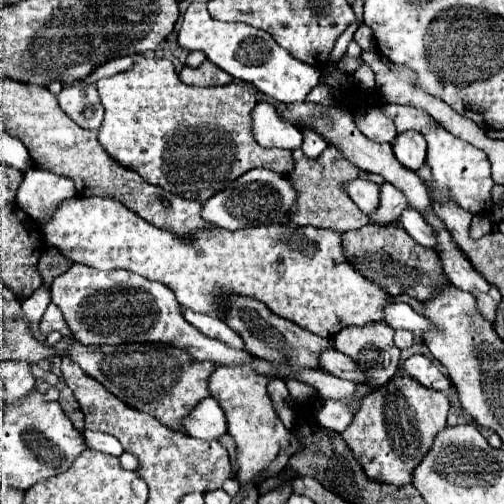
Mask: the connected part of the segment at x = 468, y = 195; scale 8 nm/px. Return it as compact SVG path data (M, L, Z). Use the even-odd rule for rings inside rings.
M355 89L351 95L343 93L341 103L355 109L355 111L365 109L365 107L379 107L395 123L397 133L405 133L409 129L415 129L425 137L425 141L427 141L427 163L431 167L431 183L429 185L432 188L431 195L437 203L443 203L447 199L455 199L455 203L459 207L467 209L473 215L477 215L481 211L485 211L485 213L493 211L491 191L493 191L495 183L491 179L491 163L489 163L485 151L469 145L467 141L453 137L443 127L437 127L437 123L433 121L433 117L425 109L387 103L379 93L365 93L361 89Z

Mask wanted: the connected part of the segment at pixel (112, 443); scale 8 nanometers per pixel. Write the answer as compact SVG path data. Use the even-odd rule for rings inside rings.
M85 431L85 441L87 441L87 447L89 447L89 449L101 451L101 453L109 453L109 455L115 455L115 457L119 457L119 455L123 453L121 443L119 443L115 437L105 435L105 433Z

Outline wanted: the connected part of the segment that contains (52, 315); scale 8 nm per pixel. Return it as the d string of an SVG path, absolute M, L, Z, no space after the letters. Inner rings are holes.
M49 303L49 307L47 307L47 311L45 311L45 315L43 315L39 327L41 327L43 333L59 331L63 337L71 337L71 331L67 331L65 321L63 321L63 315L61 315L61 311L57 309L55 303Z

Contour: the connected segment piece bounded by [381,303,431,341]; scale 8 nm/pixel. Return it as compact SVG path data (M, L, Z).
M391 303L383 309L383 319L385 325L393 327L393 329L409 329L415 335L415 341L423 341L423 333L431 327L431 323L427 319L423 319L423 315L415 313L411 309L411 305L407 303Z

